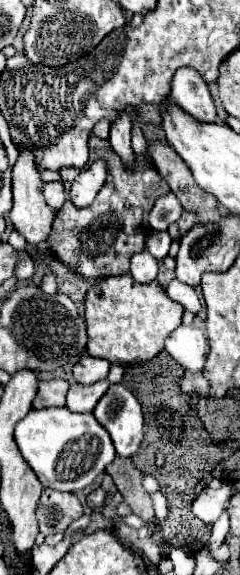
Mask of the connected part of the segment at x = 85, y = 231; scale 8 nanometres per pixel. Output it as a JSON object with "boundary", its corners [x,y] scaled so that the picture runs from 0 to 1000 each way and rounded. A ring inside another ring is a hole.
{"boundary":[[[396,237],[371,240],[371,282],[404,275],[446,285],[446,317],[388,348],[379,358],[321,365],[279,344],[254,365],[229,372],[221,400],[196,414],[204,438],[271,459],[304,477],[379,487],[538,473],[538,449],[588,438],[604,428],[604,410],[621,403],[621,369],[646,348],[704,334],[696,317],[629,292],[613,271],[571,271],[563,299],[521,299],[496,271],[471,264],[446,243]]]}

